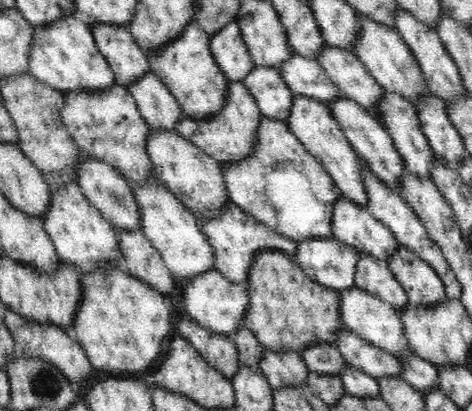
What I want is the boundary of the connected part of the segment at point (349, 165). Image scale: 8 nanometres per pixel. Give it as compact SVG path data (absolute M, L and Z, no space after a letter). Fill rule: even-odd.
M293 95L287 126L299 142L303 142L307 151L323 164L325 171L333 178L339 193L358 203L361 207L367 208L367 190L365 190L363 168L361 168L361 160L359 160L361 157L357 155L355 148L347 140L339 122L333 118L329 106L311 97Z

